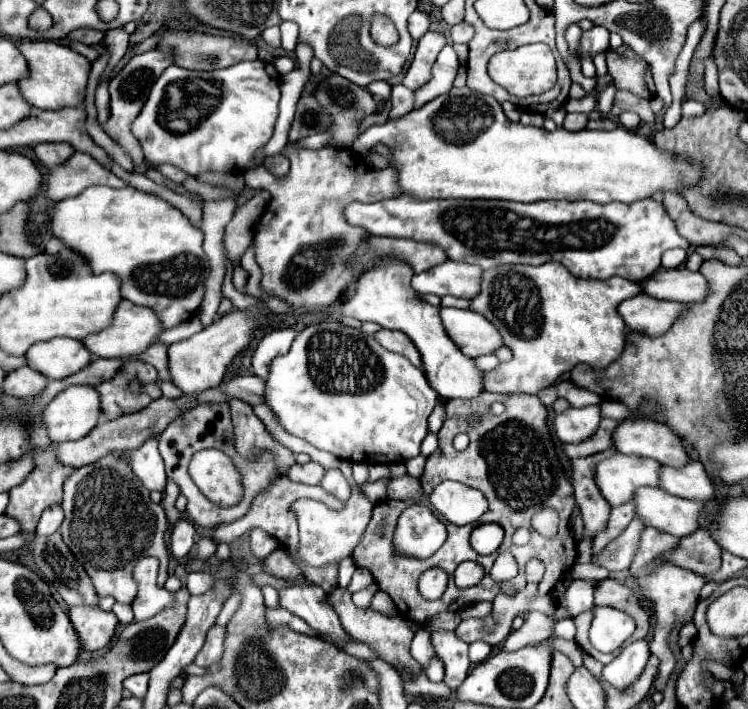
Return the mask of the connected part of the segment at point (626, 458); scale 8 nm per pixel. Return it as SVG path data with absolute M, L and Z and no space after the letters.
M616 453L596 467L596 485L606 501L616 507L632 501L638 487L660 487L660 463L636 455Z

